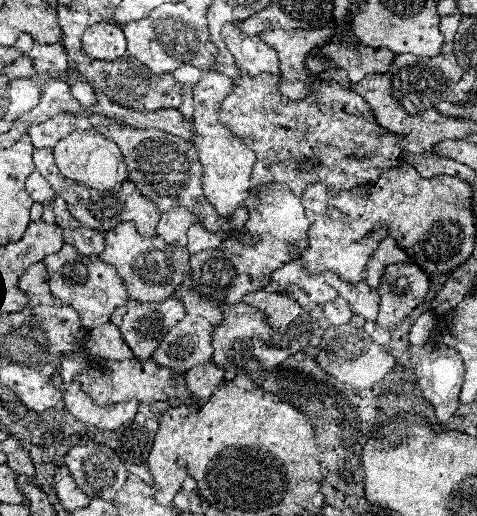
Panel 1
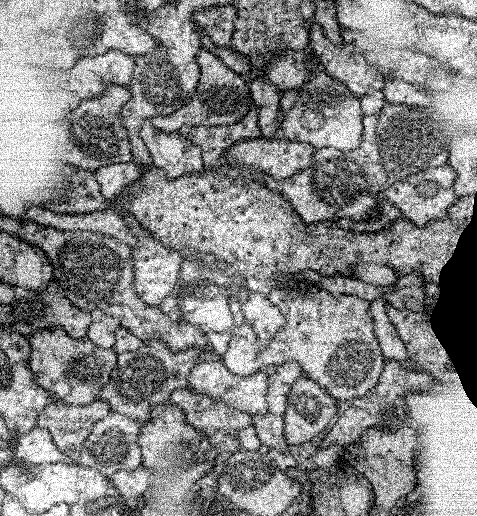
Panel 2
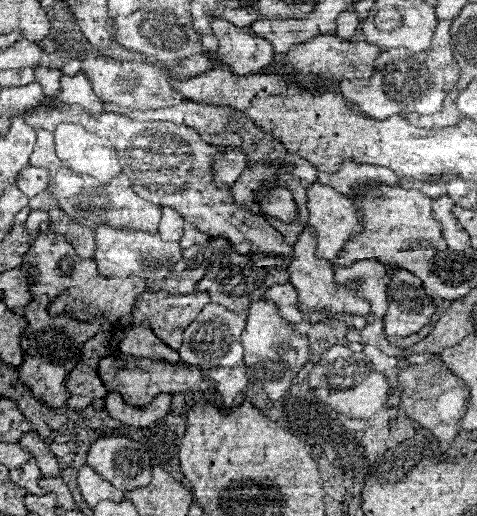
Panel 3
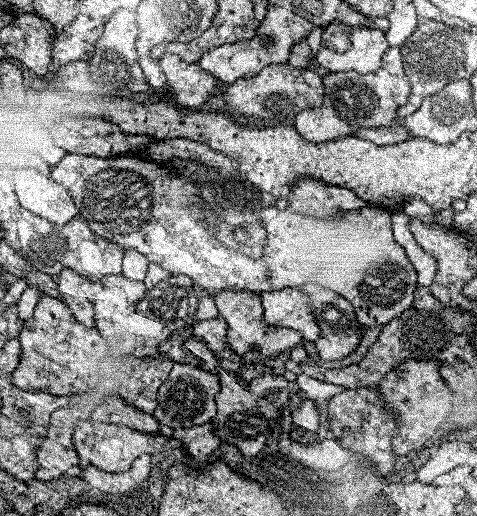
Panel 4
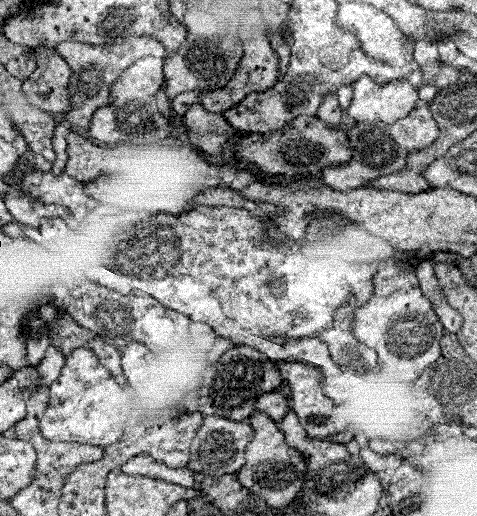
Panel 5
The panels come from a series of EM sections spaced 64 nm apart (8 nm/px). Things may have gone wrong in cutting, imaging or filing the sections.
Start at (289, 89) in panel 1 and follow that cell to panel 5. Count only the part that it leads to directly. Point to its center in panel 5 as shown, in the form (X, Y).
(322, 56)

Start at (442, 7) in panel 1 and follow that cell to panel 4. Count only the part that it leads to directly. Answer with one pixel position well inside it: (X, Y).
(402, 21)

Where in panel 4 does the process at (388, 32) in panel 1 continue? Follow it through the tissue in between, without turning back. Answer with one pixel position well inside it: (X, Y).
(368, 46)

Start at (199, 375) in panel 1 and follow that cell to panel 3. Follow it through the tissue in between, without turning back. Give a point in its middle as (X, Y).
(231, 382)

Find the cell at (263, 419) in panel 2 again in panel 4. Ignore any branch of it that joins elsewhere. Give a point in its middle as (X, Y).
(429, 331)

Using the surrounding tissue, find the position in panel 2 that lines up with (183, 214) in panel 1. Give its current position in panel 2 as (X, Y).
(110, 314)

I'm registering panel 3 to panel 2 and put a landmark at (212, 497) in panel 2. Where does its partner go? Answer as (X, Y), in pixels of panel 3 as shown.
(313, 391)

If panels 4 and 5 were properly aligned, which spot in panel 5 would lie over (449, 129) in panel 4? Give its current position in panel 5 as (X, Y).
(476, 178)

